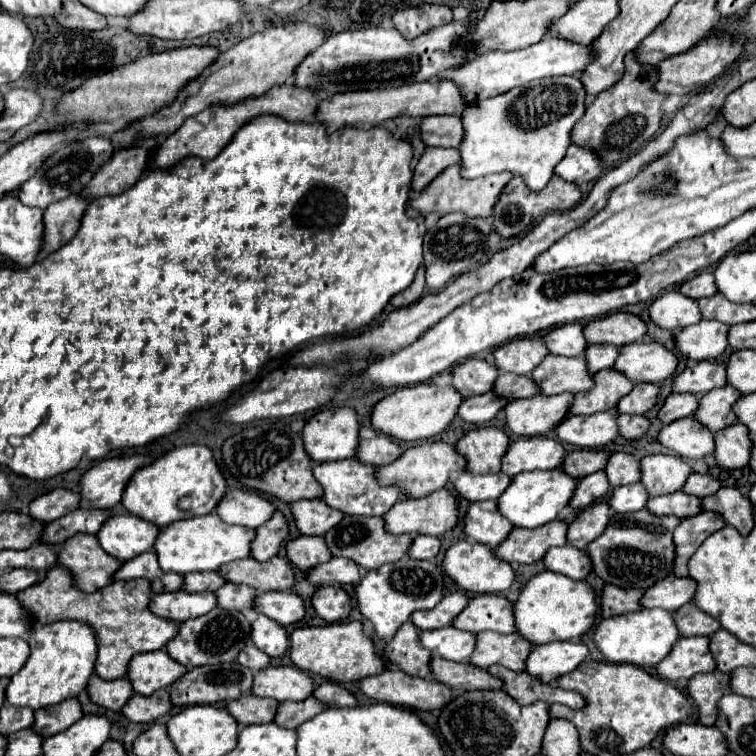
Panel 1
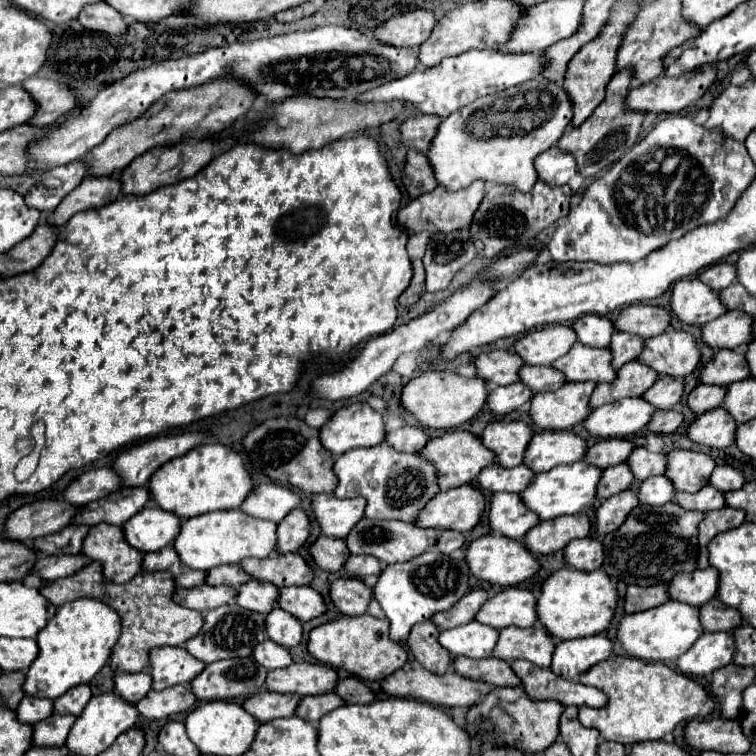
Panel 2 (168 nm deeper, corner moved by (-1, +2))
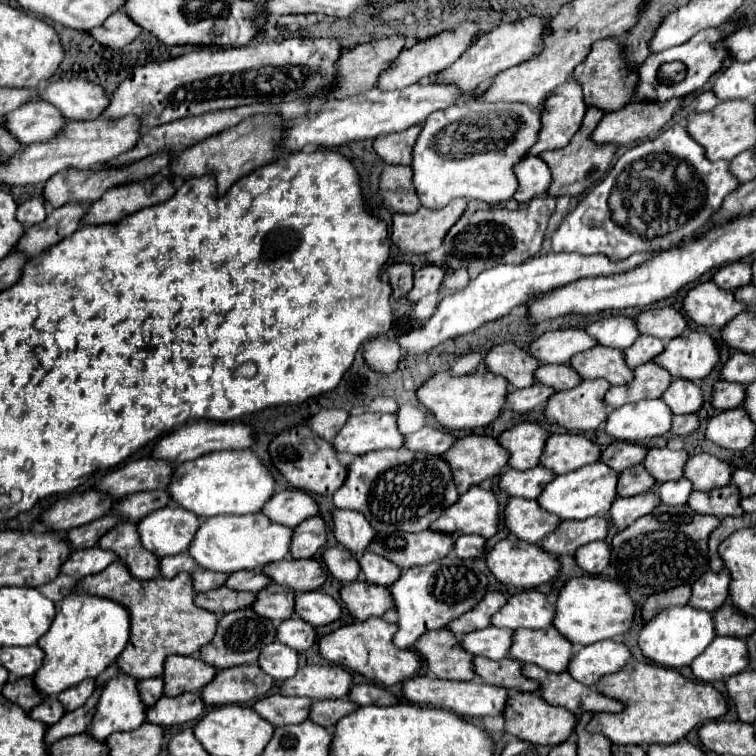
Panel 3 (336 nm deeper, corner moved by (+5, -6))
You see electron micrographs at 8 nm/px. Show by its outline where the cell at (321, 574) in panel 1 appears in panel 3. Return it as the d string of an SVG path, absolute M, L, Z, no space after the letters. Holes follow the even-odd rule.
M364 553L358 559L358 563L360 563L366 583L390 587L390 583L394 583L394 579L398 579L398 575L400 575L400 569L394 567L394 563L390 563L388 559L382 559L380 555L374 555L374 553Z

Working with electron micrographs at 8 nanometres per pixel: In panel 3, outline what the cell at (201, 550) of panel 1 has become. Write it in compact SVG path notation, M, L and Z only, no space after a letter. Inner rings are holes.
M222 515L210 517L202 521L198 531L194 533L186 553L204 569L218 571L218 573L234 573L234 571L248 571L260 569L266 563L280 561L288 555L290 549L292 529L282 527L278 523L270 523L264 515Z

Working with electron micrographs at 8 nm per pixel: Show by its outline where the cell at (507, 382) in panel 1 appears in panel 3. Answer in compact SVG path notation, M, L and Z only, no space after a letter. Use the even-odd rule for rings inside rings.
M568 363L562 365L540 365L534 373L536 383L552 387L554 391L566 391L576 387L582 379L578 379L578 373L570 369Z

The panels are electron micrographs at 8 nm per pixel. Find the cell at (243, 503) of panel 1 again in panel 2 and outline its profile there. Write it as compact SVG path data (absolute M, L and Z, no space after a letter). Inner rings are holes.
M266 483L254 487L254 491L242 503L242 511L258 519L270 519L280 523L294 507L300 505L300 497L278 483Z

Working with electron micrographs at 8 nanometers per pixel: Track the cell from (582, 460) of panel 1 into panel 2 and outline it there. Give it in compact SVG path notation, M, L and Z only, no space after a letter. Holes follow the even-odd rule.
M602 439L588 449L584 459L596 467L608 469L618 463L624 463L628 455L634 451L634 447L636 445L628 439Z

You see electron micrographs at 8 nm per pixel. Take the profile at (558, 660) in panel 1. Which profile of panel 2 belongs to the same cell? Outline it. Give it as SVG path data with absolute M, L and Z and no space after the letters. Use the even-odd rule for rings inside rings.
M592 635L572 641L560 641L554 659L552 671L568 681L578 681L580 673L586 673L600 661L606 661L612 655L614 643L606 635Z

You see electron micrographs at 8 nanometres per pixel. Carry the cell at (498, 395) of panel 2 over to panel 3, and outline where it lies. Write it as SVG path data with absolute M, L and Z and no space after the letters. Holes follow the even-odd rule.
M534 383L532 387L526 389L514 389L506 395L506 401L510 403L512 411L516 413L528 413L538 409L540 405L546 403L546 399L552 395L554 391L550 391L550 387L542 387L538 383Z

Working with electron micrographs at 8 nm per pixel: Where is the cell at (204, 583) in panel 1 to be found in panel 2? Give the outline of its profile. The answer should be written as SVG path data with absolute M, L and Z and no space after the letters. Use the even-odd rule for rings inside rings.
M232 565L232 567L214 567L212 571L208 571L206 583L208 585L230 585L230 587L240 587L242 583L248 583L252 577L240 567L240 565Z

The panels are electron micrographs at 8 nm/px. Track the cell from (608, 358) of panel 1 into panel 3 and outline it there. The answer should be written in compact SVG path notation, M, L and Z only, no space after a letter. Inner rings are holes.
M642 335L634 341L632 347L628 347L624 351L624 361L626 361L626 365L630 365L630 369L636 369L638 365L652 361L662 349L664 349L664 343L660 339Z

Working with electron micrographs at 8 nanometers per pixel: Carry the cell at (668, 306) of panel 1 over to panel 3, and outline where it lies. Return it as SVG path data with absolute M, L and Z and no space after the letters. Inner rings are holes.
M712 281L692 287L682 301L682 309L688 319L700 327L724 327L744 311L742 303L734 301L730 291L718 289Z

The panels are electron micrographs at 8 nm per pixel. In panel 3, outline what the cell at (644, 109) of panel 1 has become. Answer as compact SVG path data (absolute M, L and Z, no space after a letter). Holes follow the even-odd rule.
M588 107L586 111L586 119L582 123L582 127L578 129L578 135L574 135L574 139L562 147L562 149L554 149L554 151L544 151L540 157L548 163L550 171L552 171L552 185L550 185L550 195L554 197L560 197L560 195L580 195L584 193L588 187L596 185L598 181L604 179L610 163L612 163L612 157L614 153L618 151L618 145L616 143L596 143L592 141L592 131L596 129L596 125L600 123L604 111L598 109L598 107Z

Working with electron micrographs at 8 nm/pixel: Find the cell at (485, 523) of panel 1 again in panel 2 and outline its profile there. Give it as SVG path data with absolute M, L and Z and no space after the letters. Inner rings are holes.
M496 493L490 501L488 519L494 533L516 541L522 541L526 533L540 523L540 517L528 511L516 493Z

